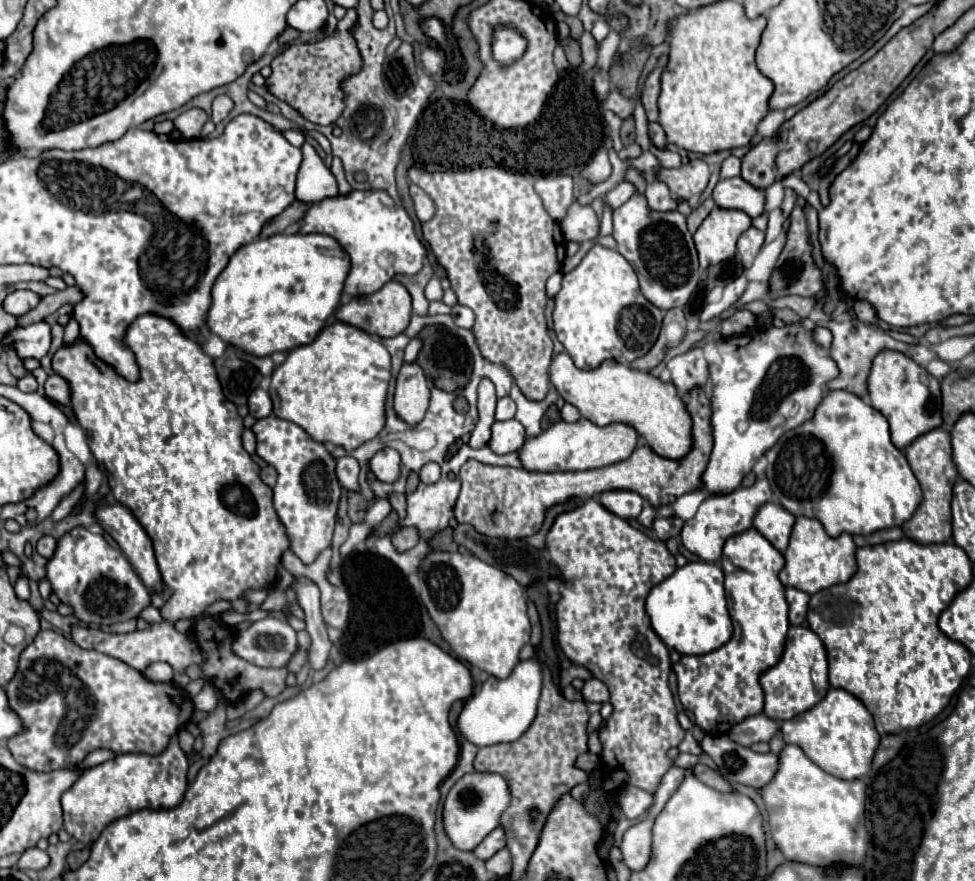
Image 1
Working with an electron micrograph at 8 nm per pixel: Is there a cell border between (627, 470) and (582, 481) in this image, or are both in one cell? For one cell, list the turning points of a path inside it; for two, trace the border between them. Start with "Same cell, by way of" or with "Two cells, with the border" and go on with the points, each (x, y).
Same cell, by way of (604, 474)

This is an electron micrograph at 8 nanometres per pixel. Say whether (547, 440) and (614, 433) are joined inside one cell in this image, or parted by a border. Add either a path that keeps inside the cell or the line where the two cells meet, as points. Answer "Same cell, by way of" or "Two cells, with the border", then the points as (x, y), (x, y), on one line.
Same cell, by way of (567, 432)

